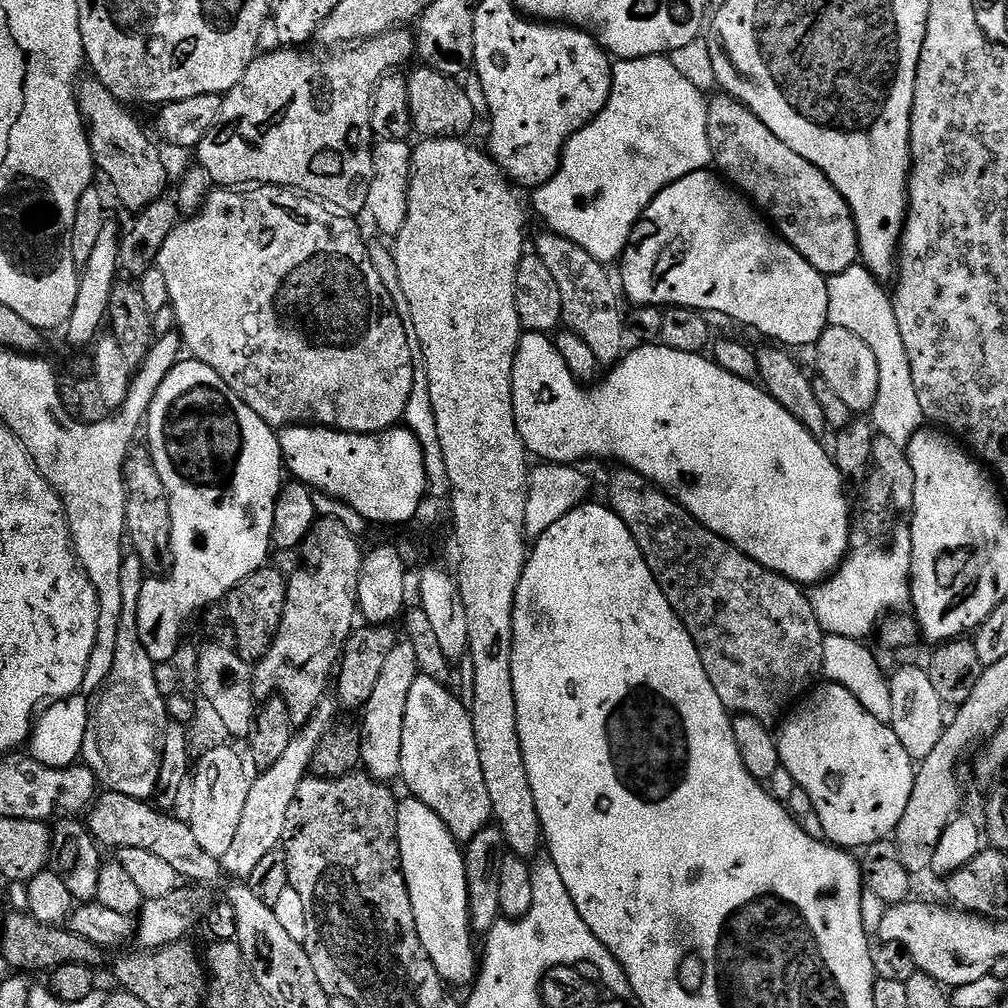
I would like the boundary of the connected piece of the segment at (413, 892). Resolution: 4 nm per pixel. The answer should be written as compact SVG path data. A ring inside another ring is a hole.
M415 798L401 799L396 805L396 825L400 843L400 861L410 890L410 906L414 906L414 926L422 938L422 950L430 954L434 970L445 984L471 985L478 975L478 944L475 944L468 901L468 883L461 841L446 830L446 822L438 818L426 802Z

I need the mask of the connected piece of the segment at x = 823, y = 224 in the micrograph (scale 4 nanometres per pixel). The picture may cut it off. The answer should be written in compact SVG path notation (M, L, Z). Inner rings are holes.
M719 95L708 100L708 137L723 179L739 189L814 270L826 278L850 270L860 260L860 243L846 198L818 166L806 162L802 154L794 154L746 105L733 96Z

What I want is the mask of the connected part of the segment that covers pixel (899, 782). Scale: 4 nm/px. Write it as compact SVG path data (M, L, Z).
M831 682L821 685L820 689L817 687L795 709L797 712L792 717L789 715L779 725L781 728L780 732L778 728L776 745L780 766L790 772L796 786L810 794L814 820L820 823L820 828L824 831L823 839L845 850L862 850L874 842L889 839L895 833L898 822L902 822L902 814L906 814L906 806L910 803L910 790L914 790L917 765L910 754L906 754L902 742L898 742L898 734L894 734L891 724L878 722L866 710L866 706L862 706L862 702L850 694L850 690Z

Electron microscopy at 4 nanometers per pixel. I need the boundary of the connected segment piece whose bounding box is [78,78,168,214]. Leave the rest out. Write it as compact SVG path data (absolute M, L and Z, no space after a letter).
M86 80L79 85L78 99L88 129L95 167L104 171L121 206L129 208L129 213L135 214L167 193L164 191L168 188L168 168L156 149L157 141L152 141L144 133L143 126L128 113L131 111L118 98L114 98L114 94L110 94L110 90L106 90L106 86L102 86L99 80Z

